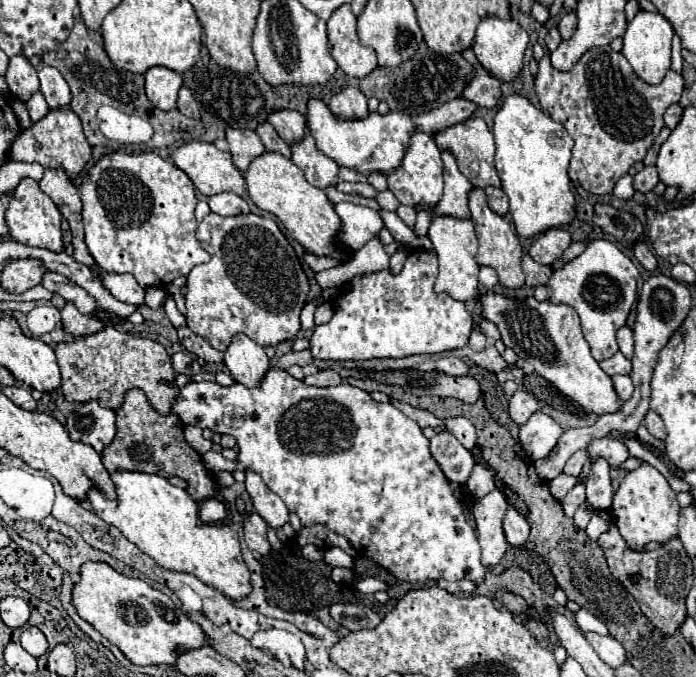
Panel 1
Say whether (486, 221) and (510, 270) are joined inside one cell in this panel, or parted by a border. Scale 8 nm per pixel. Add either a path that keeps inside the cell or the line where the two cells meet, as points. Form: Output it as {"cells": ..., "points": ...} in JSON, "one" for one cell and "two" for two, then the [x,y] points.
{"cells":"one","points":[[511,269]]}

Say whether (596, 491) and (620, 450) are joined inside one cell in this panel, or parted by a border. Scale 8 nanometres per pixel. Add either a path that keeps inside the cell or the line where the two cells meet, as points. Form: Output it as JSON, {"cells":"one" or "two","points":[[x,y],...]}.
{"cells":"two","points":[[588,477],[593,463],[600,458],[605,459],[612,468]]}

